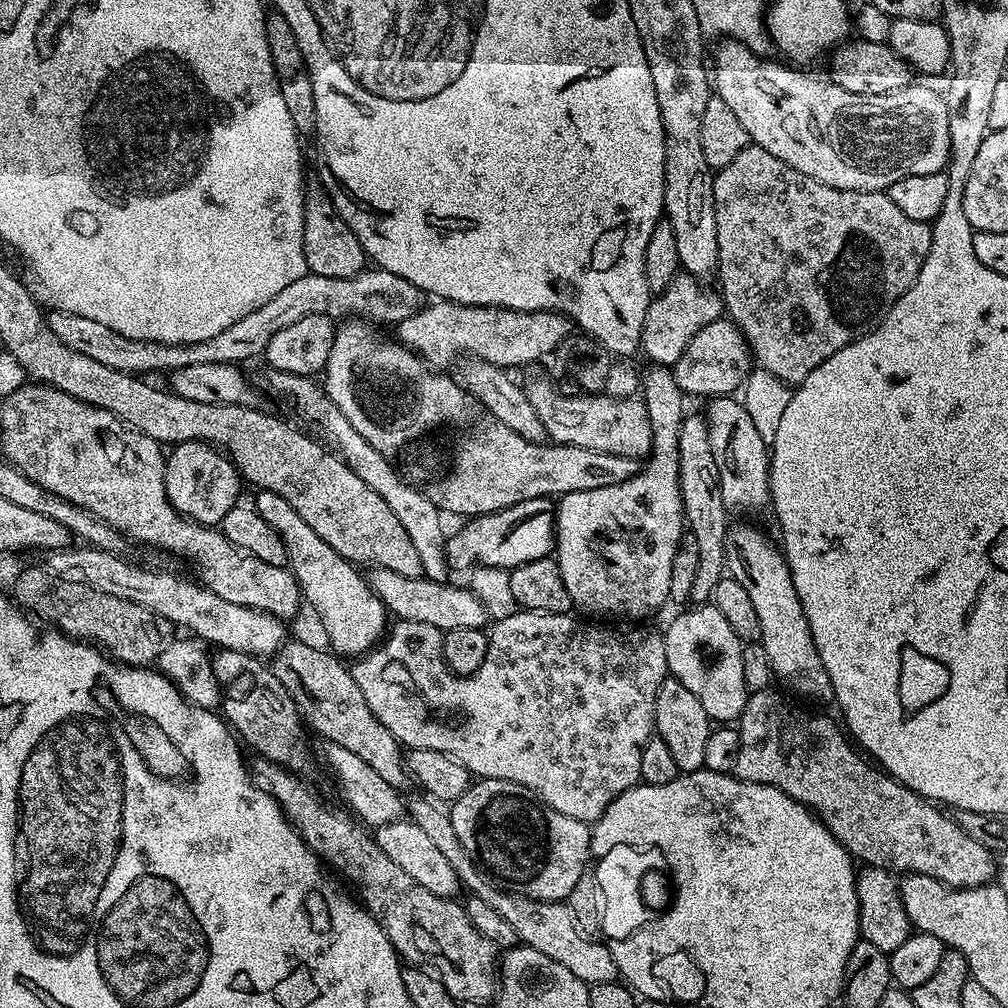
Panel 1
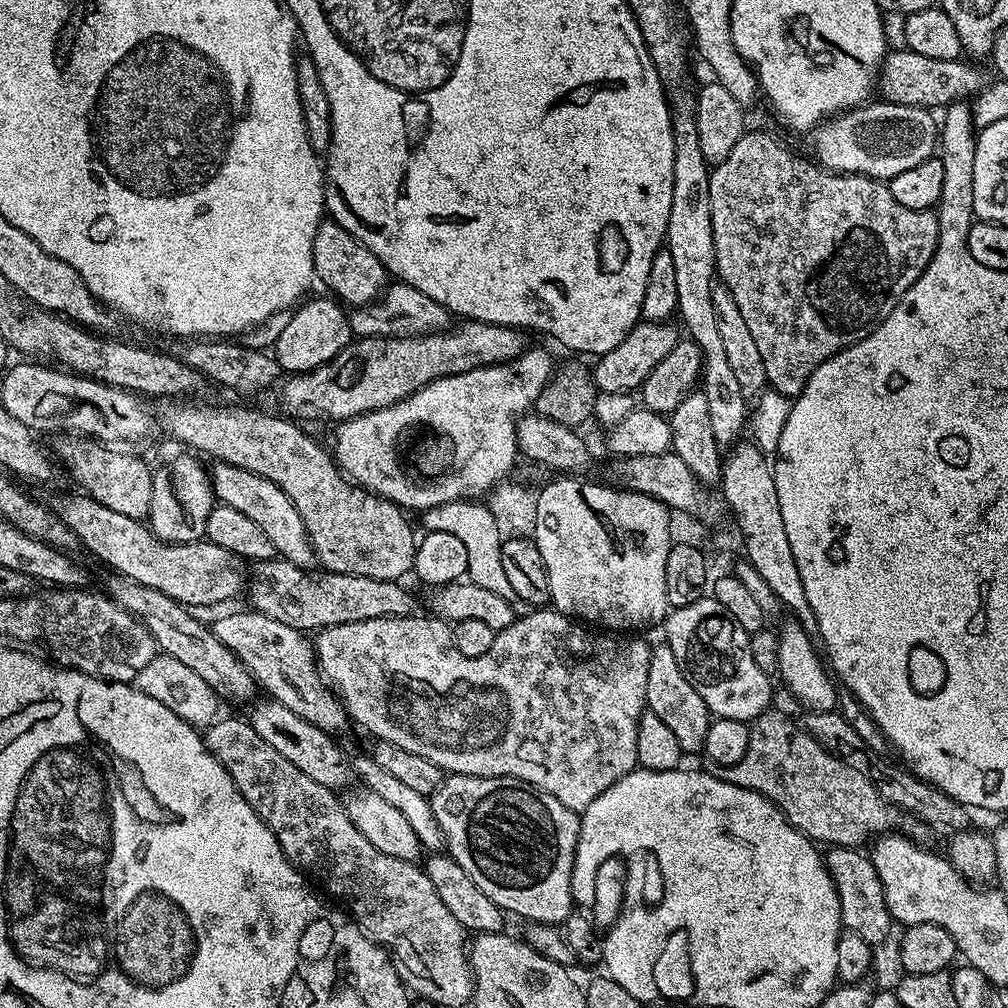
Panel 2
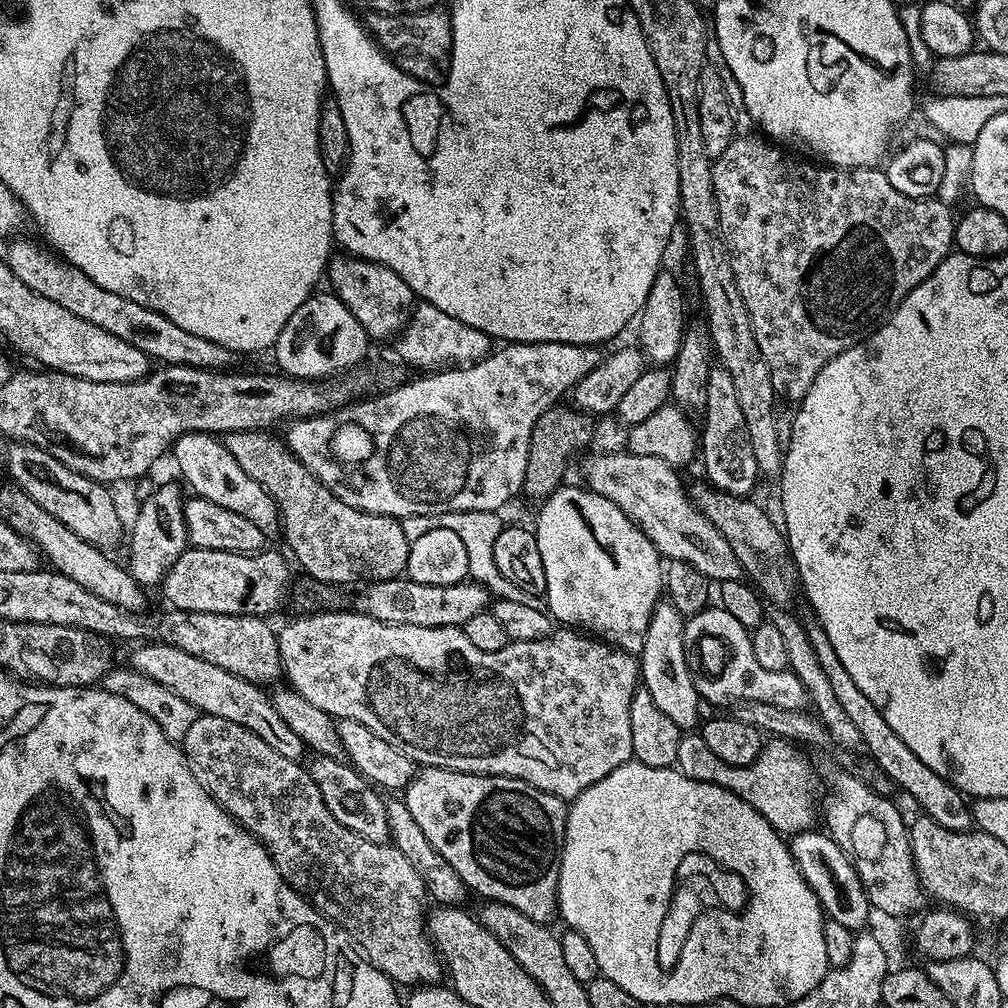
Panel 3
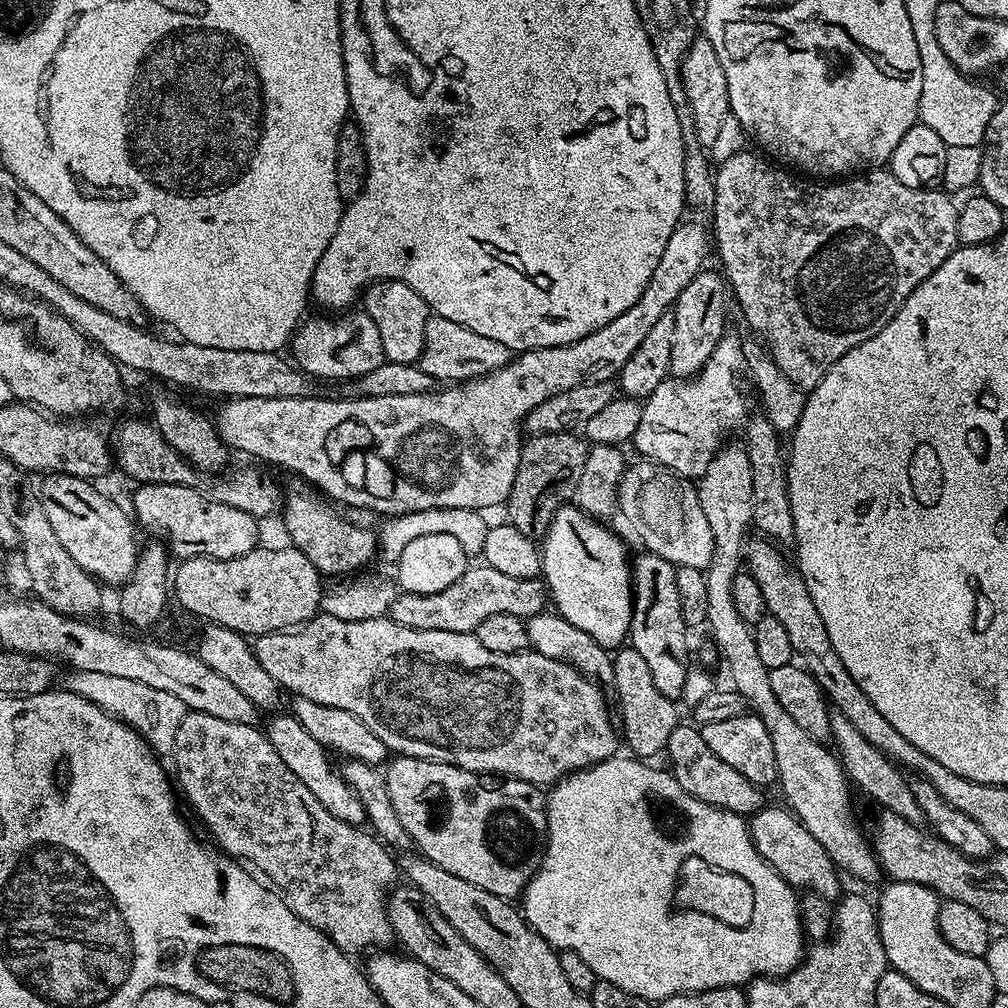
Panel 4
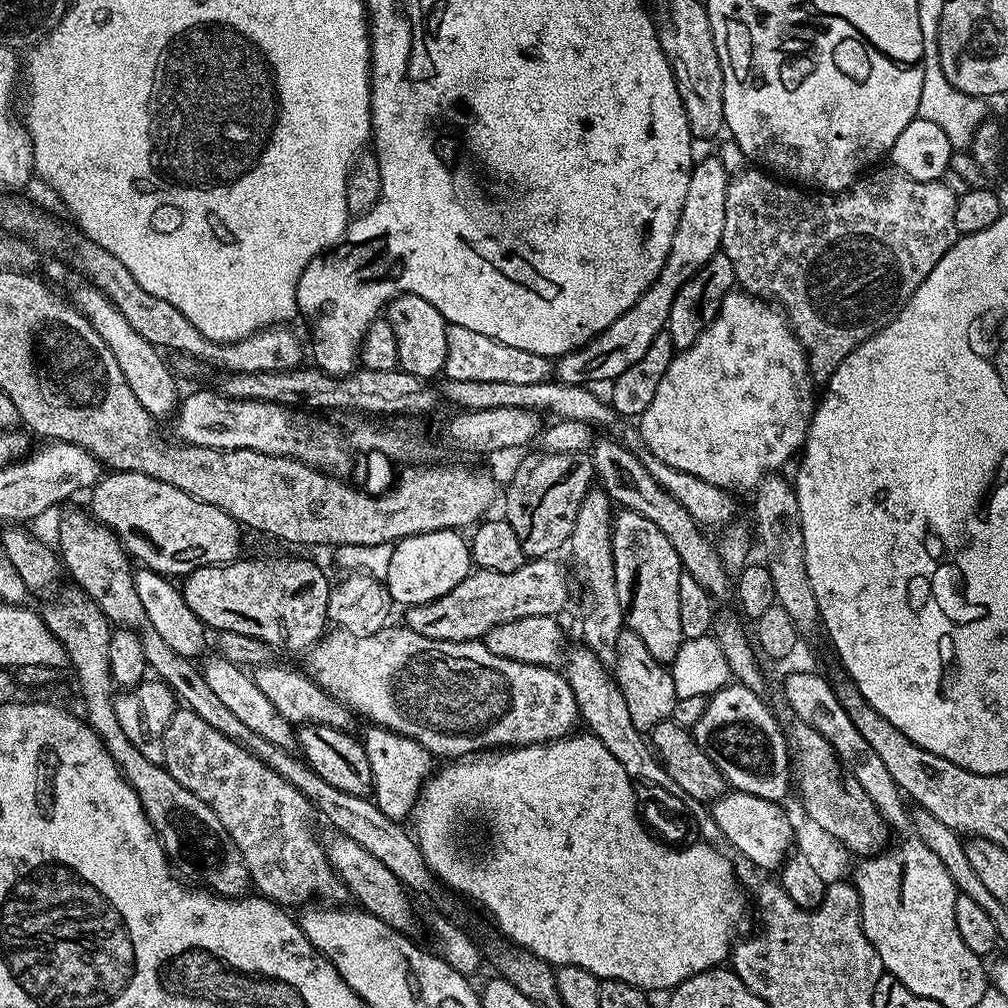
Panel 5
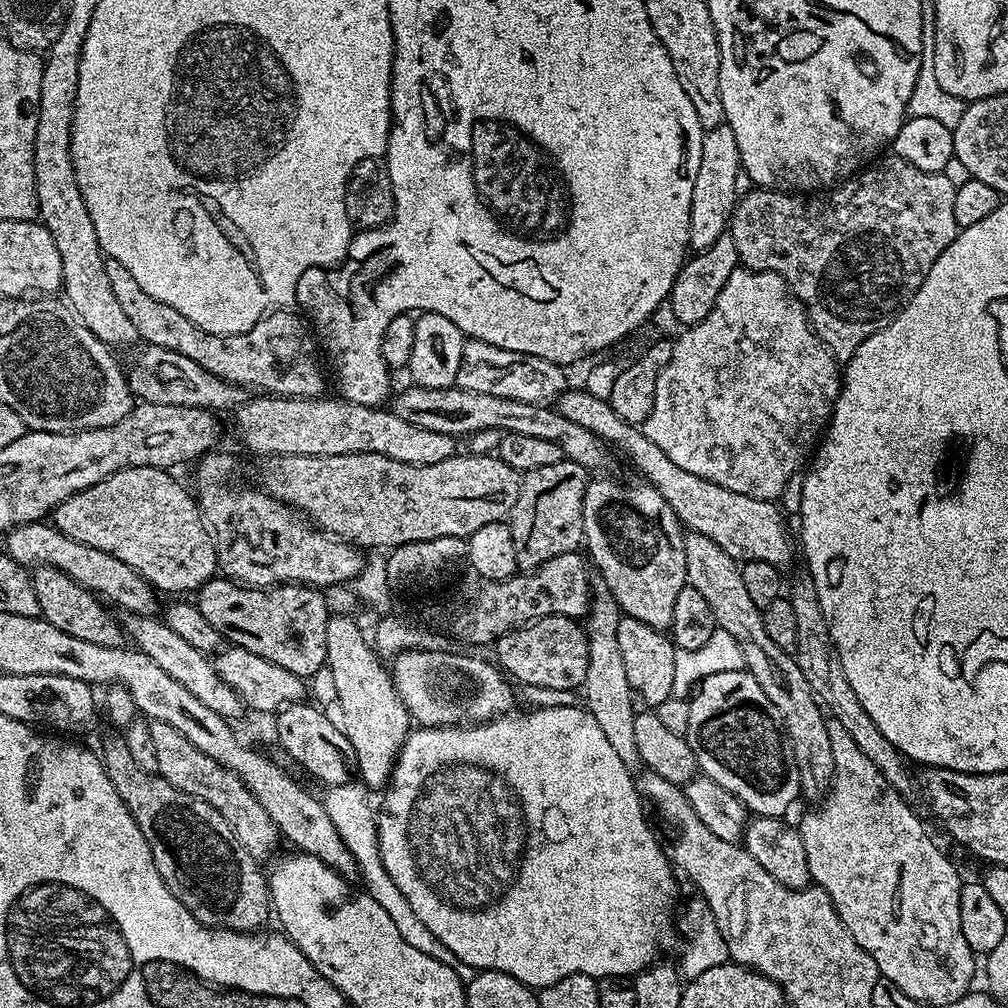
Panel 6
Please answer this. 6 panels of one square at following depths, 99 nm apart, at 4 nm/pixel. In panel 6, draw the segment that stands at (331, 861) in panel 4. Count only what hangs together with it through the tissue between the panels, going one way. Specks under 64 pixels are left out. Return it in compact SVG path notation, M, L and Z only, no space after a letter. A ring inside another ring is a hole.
M155 722L151 725L151 730L154 751L158 753L159 776L166 778L170 786L178 786L178 790L214 806L214 810L218 810L218 814L226 818L230 830L234 830L234 838L238 838L238 842L251 856L263 858L270 855L275 850L276 843L281 843L280 831L276 829L270 814L262 810L262 802L258 802L258 798L254 798L254 794L246 790L244 783L230 770L226 770L226 766L202 754L202 750L198 750L194 742L178 734L174 726L166 722Z

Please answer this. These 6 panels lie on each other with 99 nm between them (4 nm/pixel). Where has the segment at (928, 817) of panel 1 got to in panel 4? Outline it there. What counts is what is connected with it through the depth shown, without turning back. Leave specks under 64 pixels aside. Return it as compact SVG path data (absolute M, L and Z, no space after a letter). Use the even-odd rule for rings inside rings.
M677 723L674 734L670 734L670 742L666 749L666 757L668 756L669 762L672 763L670 771L678 786L682 786L682 790L696 800L715 808L737 812L745 818L765 807L766 800L760 793L763 791L757 785L751 784L742 774L738 774L734 766L726 766L726 762L722 762L722 758L718 758L718 754L714 754L714 750L706 746L706 738L702 738L700 728L688 724Z

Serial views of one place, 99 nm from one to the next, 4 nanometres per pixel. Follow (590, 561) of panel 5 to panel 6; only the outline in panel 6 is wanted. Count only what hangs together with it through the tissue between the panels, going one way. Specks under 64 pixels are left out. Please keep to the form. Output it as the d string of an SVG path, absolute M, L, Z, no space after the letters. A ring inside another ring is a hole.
M593 575L590 580L588 615L582 624L588 639L588 669L582 685L582 700L594 722L602 726L602 734L606 734L610 746L614 746L618 758L622 758L630 770L636 770L641 767L638 742L634 742L637 709L632 708L634 693L630 682L626 682L626 665L622 663L622 649L618 647L618 622L621 615L618 602L614 594L610 594L606 582L600 575Z

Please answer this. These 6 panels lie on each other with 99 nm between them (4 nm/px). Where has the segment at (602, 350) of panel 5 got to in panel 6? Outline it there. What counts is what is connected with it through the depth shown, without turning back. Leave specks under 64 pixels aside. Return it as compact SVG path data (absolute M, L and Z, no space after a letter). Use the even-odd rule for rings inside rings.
M727 122L707 129L702 138L702 163L694 181L694 198L690 202L690 248L693 253L706 250L729 231L732 212L738 203L734 185L742 170L738 141Z

